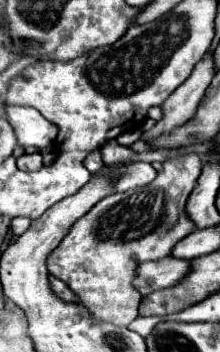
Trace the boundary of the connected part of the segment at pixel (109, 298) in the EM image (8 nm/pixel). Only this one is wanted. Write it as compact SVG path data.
M187 151L165 159L163 169L149 185L135 187L125 193L113 193L101 199L97 205L93 205L93 209L89 209L89 213L73 223L61 245L49 255L49 273L67 283L81 297L81 303L93 313L97 321L129 325L137 317L137 307L141 303L141 295L131 287L135 267L143 261L159 261L167 257L173 245L193 231L193 223L185 217L185 197L189 197L193 185L197 185L201 169L201 157L195 151Z

